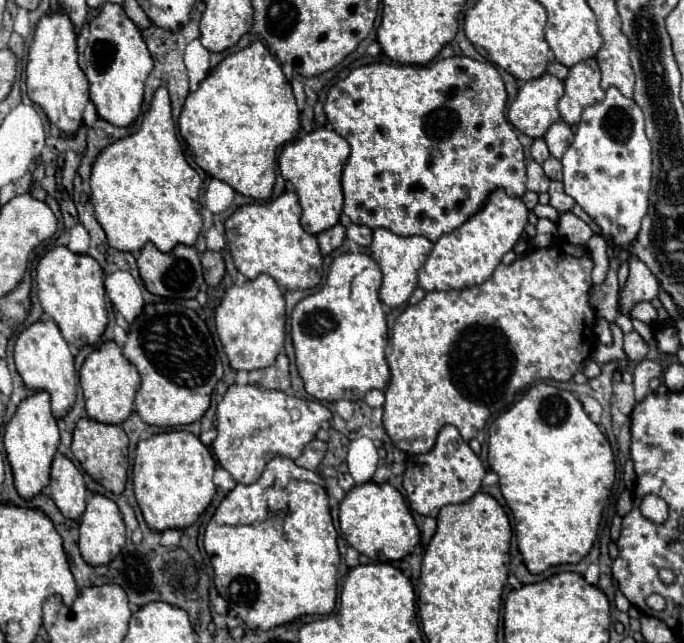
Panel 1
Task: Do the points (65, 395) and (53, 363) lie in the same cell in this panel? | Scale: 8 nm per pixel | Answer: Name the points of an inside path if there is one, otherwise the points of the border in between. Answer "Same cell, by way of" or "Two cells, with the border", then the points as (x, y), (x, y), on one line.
Same cell, by way of (59, 379)

